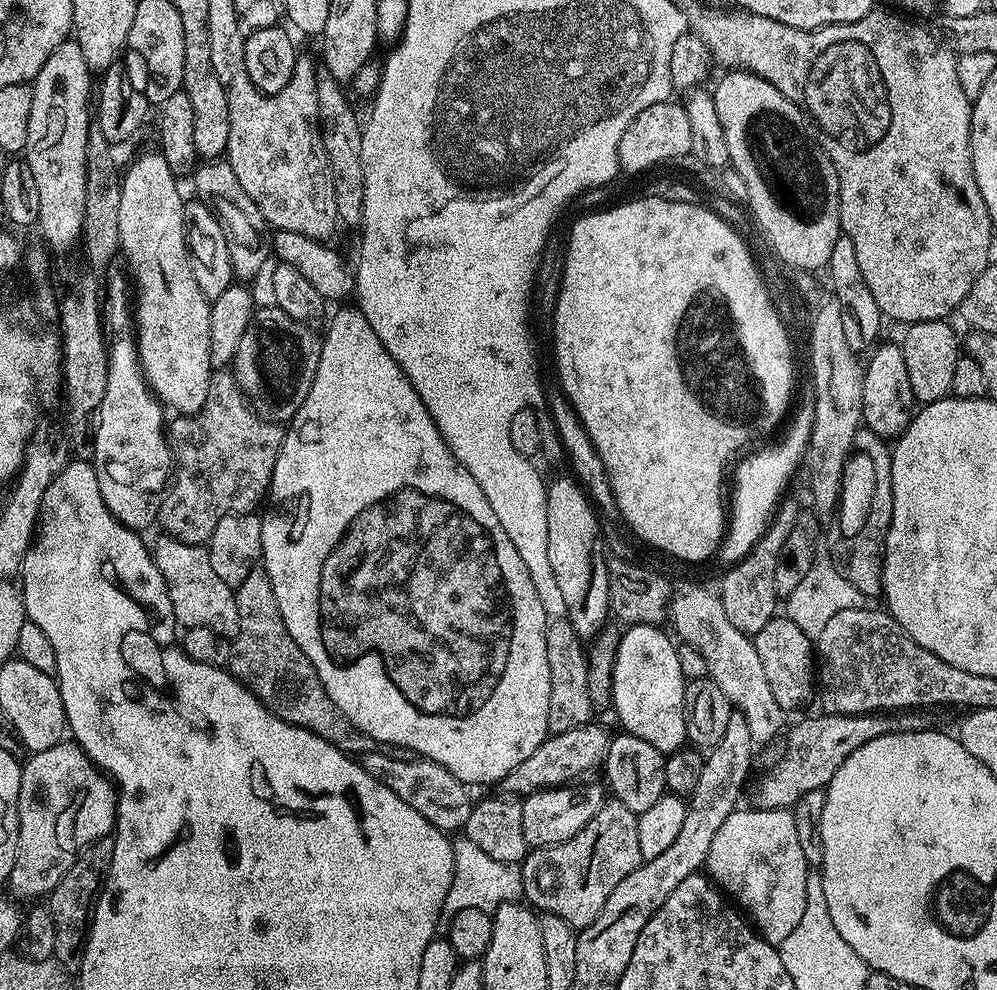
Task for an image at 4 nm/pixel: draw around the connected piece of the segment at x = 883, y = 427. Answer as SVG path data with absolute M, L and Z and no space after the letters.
M882 344L871 349L872 357L869 358L868 364L866 360L863 365L862 424L880 437L899 438L908 429L908 423L914 415L910 374L906 374L906 358L902 358L900 344Z

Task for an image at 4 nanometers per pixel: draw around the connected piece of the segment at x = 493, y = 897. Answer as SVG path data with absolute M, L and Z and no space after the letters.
M465 836L453 839L452 856L454 878L447 891L446 902L443 903L443 919L451 920L466 909L491 911L495 904L515 901L523 893L523 871L520 864L498 862Z

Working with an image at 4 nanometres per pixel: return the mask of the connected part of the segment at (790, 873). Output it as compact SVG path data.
M755 806L743 808L732 812L730 818L722 822L710 846L706 872L743 909L760 937L767 944L779 946L786 942L798 922L802 922L810 865L804 857L802 842L798 842L798 826L794 826L791 811Z

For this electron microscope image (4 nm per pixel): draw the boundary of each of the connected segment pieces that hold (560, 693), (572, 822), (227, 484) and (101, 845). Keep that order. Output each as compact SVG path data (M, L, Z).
M556 618L548 625L546 634L546 660L550 662L550 714L548 731L555 734L574 730L594 720L594 709L587 686L587 662L585 645L574 626L566 618Z
M599 779L591 780L561 784L558 788L543 788L523 797L522 834L526 834L529 849L551 848L554 844L574 838L574 834L578 834L578 830L582 830L594 814L598 814L606 799L606 788Z
M228 370L213 371L210 394L206 394L202 410L180 414L175 419L166 428L174 461L174 479L163 493L158 524L164 527L163 531L167 535L184 544L203 545L212 539L214 526L218 526L224 516L231 516L233 512L252 512L255 504L263 496L265 499L269 495L274 462L278 462L285 429L277 421L266 420L256 413L256 409L240 389L240 383Z
M106 835L88 845L77 855L74 866L58 882L56 889L47 897L46 907L54 918L54 959L69 974L79 973L84 957L84 946L88 942L88 931L92 928L92 919L100 896L104 892L104 883L108 880L108 871L114 858L114 839Z

